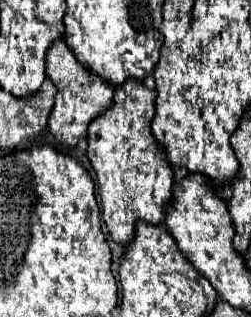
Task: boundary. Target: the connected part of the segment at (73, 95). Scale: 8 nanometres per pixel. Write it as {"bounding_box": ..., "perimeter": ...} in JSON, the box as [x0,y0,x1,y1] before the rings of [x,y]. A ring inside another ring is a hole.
{"bounding_box":[47,39,113,147],"perimeter":[[[63,39],[55,41],[47,53],[47,75],[53,81],[53,85],[57,87],[55,107],[49,115],[49,131],[53,133],[55,141],[61,143],[63,147],[77,147],[77,143],[83,137],[87,137],[89,123],[113,105],[111,103],[113,87],[109,83],[101,81],[101,77],[83,69]]]}

